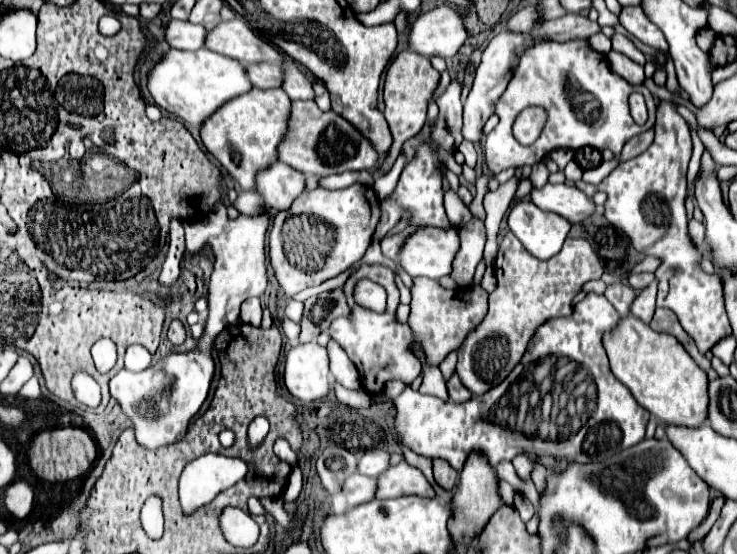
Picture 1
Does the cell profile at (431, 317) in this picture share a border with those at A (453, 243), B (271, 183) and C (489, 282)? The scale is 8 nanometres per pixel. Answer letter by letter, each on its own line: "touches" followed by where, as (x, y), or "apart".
A: touches (425, 277)
B: apart
C: touches (480, 282)

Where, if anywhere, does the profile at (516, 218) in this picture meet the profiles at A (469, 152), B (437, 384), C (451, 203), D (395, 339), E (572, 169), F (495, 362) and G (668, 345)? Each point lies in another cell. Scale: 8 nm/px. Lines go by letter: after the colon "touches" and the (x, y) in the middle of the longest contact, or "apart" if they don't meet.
A: apart
B: apart
C: apart
D: apart
E: apart
F: touches (530, 252)
G: apart

